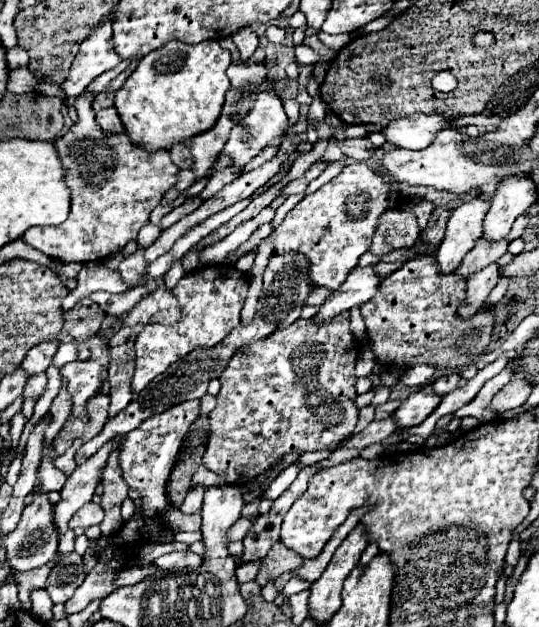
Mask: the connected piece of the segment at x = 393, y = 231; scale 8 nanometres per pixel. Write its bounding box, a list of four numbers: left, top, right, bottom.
[371,209,421,255]

